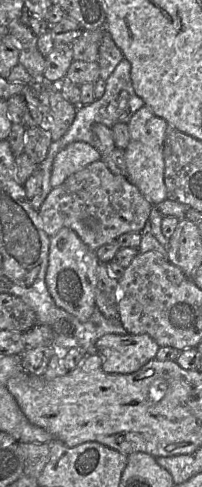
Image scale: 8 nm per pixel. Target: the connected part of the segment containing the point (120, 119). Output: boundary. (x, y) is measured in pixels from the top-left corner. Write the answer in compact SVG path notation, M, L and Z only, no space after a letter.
M123 58L123 60L116 66L115 70L106 80L104 95L91 104L77 106L74 121L68 131L61 139L51 143L46 159L38 166L38 170L42 175L41 187L38 189L38 193L30 200L32 207L36 211L40 209L44 200L53 189L50 184L50 177L52 172L52 165L58 152L60 152L70 143L77 141L86 142L93 146L94 139L92 127L95 123L104 124L109 128L112 128L117 123L128 124L135 112L145 106L143 99L136 94L133 88L130 72L130 62Z

